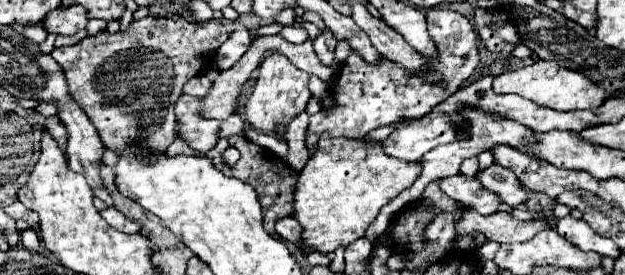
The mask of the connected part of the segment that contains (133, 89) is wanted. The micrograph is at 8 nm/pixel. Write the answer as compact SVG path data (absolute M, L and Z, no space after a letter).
M146 16L136 20L126 34L102 32L74 46L54 48L52 58L62 66L68 92L94 122L108 150L120 152L128 142L140 142L140 146L152 146L160 154L174 140L174 100L182 94L186 80L204 68L204 60L216 54L222 34L226 40L226 26L216 20L194 24L182 16L178 20Z

